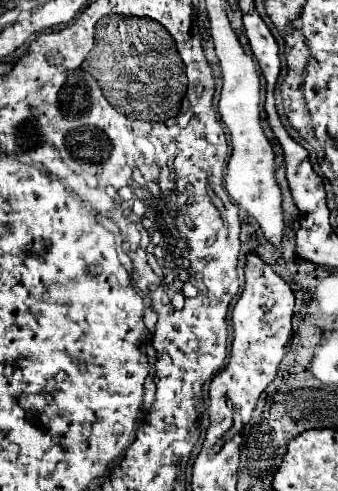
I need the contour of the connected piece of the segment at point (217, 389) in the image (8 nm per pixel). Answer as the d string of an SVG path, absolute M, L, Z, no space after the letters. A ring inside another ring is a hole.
M250 254L246 258L246 284L232 312L234 338L230 346L230 360L210 382L208 430L228 430L232 426L234 412L242 416L242 426L248 424L256 400L276 378L278 364L286 354L286 346L292 338L292 310L294 294L290 286L272 270L270 264L260 260L256 254Z

